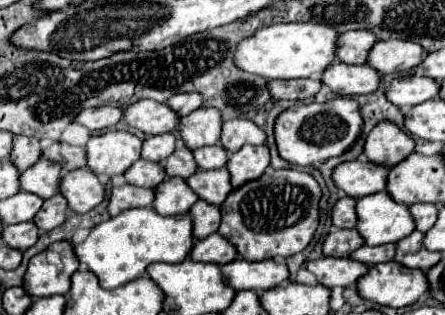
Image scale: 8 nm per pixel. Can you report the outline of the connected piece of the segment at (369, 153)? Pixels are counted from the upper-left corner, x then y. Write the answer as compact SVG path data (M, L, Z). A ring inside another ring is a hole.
M380 121L368 135L364 155L378 165L396 165L414 151L414 139L394 121Z

